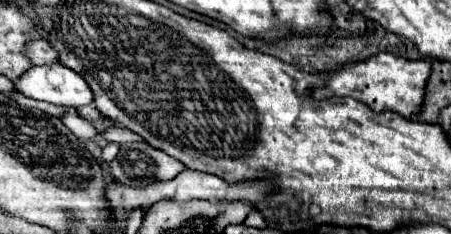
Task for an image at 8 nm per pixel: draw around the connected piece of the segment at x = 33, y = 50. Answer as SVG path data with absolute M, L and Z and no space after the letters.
M45 39L33 41L27 45L27 57L33 61L33 65L49 65L59 63L59 53L53 49L53 45Z

